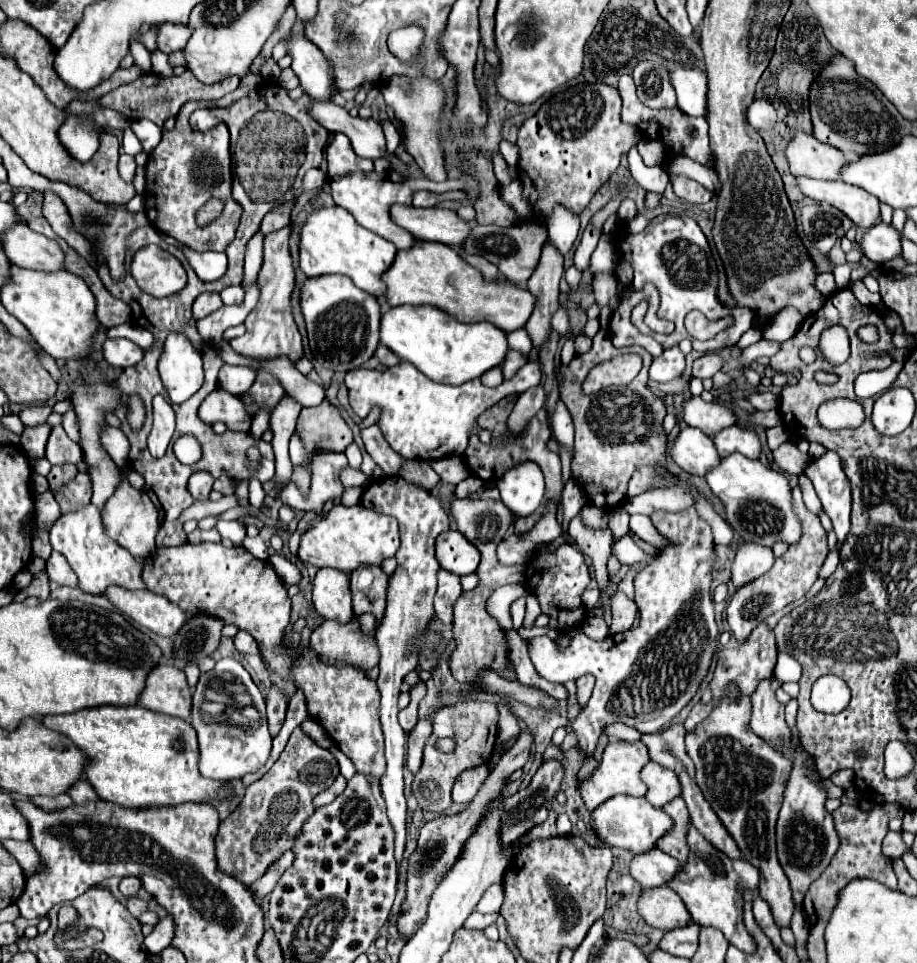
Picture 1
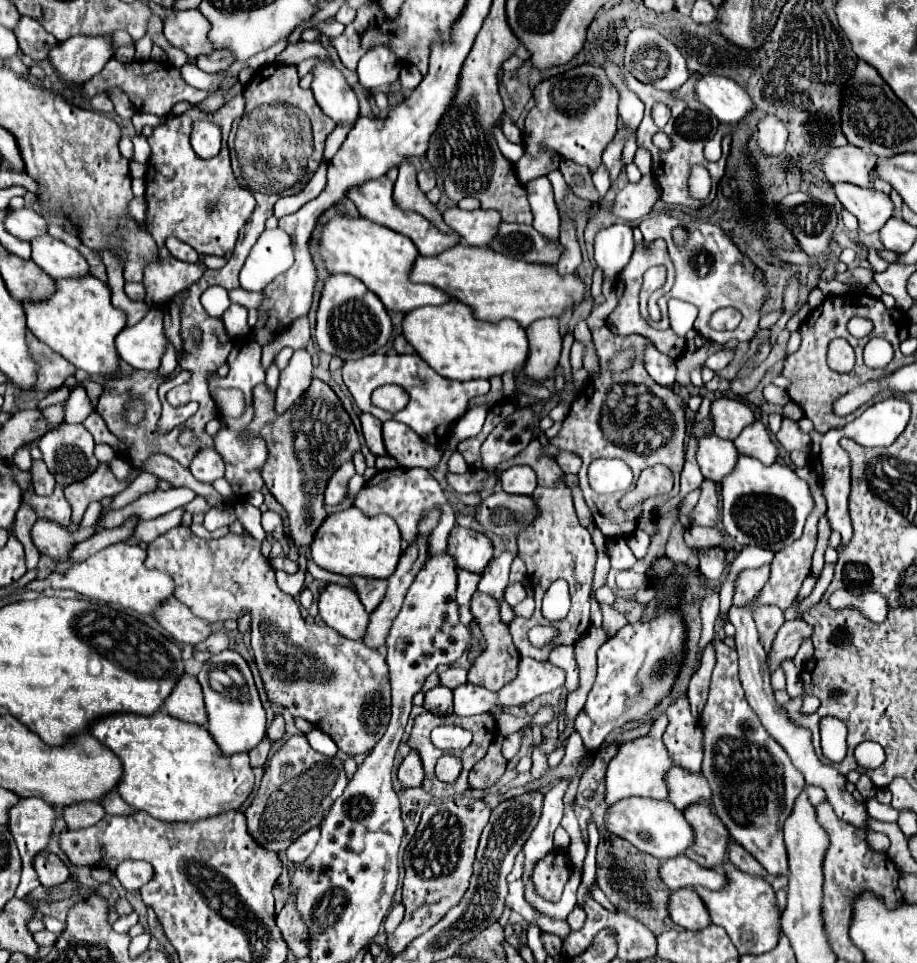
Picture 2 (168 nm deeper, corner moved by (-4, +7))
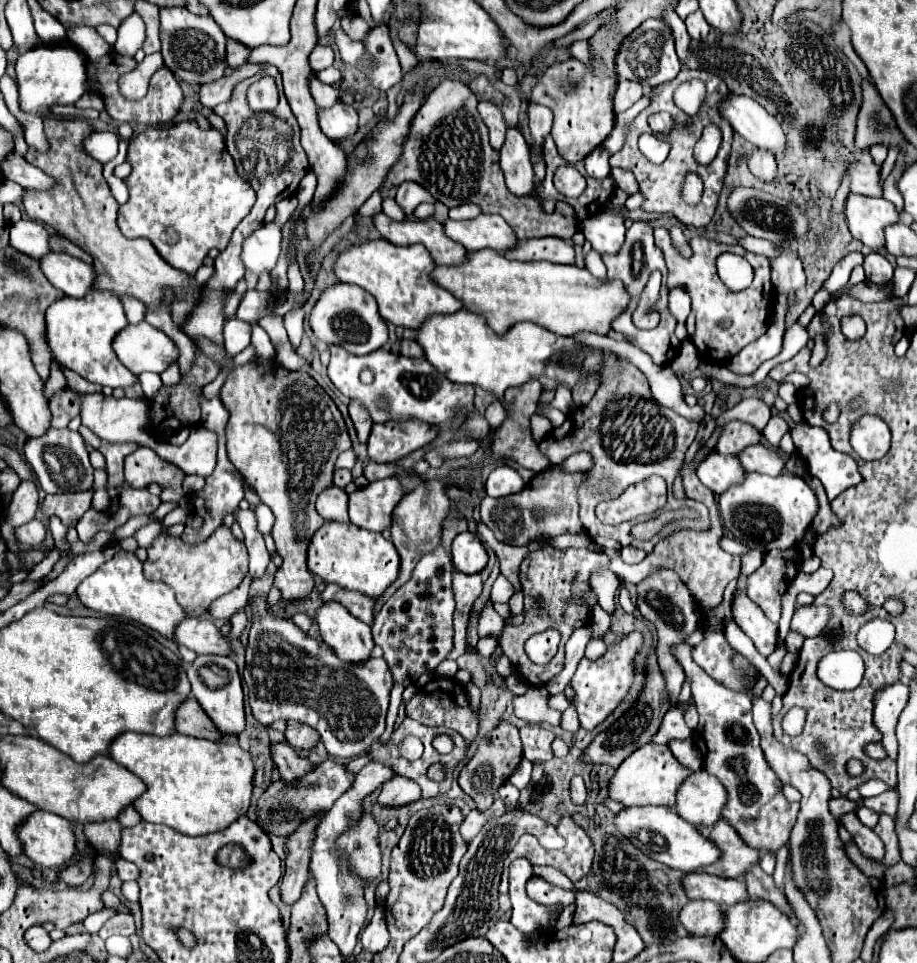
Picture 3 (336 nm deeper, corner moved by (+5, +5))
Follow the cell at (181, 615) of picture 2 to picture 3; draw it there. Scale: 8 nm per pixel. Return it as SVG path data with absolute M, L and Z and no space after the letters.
M190 616L184 622L180 622L180 628L176 628L176 642L184 644L196 654L218 654L218 656L232 654L232 642L226 640L220 634L220 630L212 624L212 620L206 618Z

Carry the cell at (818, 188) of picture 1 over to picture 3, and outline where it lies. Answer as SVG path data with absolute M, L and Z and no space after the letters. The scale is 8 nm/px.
M848 194L846 218L856 240L872 250L884 248L884 228L900 222L900 212L884 198Z

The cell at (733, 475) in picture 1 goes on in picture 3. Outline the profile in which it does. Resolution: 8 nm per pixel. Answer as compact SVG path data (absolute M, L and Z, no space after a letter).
M746 474L746 482L732 486L718 500L724 528L752 550L788 550L804 540L804 532L818 512L818 500L804 478L780 474L778 478L764 474Z

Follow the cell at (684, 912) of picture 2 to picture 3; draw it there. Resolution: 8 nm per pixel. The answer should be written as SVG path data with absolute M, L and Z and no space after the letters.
M690 900L680 912L680 922L694 936L718 936L724 930L724 910L716 902Z

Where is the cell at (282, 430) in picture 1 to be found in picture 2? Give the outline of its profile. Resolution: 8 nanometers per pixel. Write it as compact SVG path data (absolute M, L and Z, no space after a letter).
M297 350L289 366L281 372L279 388L275 392L275 412L285 414L299 398L305 396L313 380L313 364L307 350Z

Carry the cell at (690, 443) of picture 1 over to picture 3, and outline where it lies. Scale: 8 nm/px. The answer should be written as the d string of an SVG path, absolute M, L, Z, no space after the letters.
M710 452L706 460L698 466L698 478L704 486L708 486L712 492L722 494L734 484L742 484L746 470L738 462L738 458L722 456L716 452Z

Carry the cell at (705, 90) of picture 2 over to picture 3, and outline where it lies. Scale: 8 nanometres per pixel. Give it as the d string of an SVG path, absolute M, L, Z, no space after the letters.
M730 94L720 104L720 114L756 148L772 152L776 158L786 150L786 136L780 122L766 112L764 106L748 96Z

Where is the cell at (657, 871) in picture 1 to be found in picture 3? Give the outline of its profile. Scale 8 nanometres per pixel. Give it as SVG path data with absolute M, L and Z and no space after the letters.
M696 872L684 876L684 886L688 886L690 900L712 900L720 906L732 906L750 900L744 880L726 880L706 872Z

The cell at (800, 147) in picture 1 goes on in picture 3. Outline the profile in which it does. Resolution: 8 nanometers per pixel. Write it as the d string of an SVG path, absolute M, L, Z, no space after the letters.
M852 154L852 158L846 162L848 174L850 174L850 190L862 196L882 196L882 184L880 184L880 166L874 162L874 158L866 154Z

